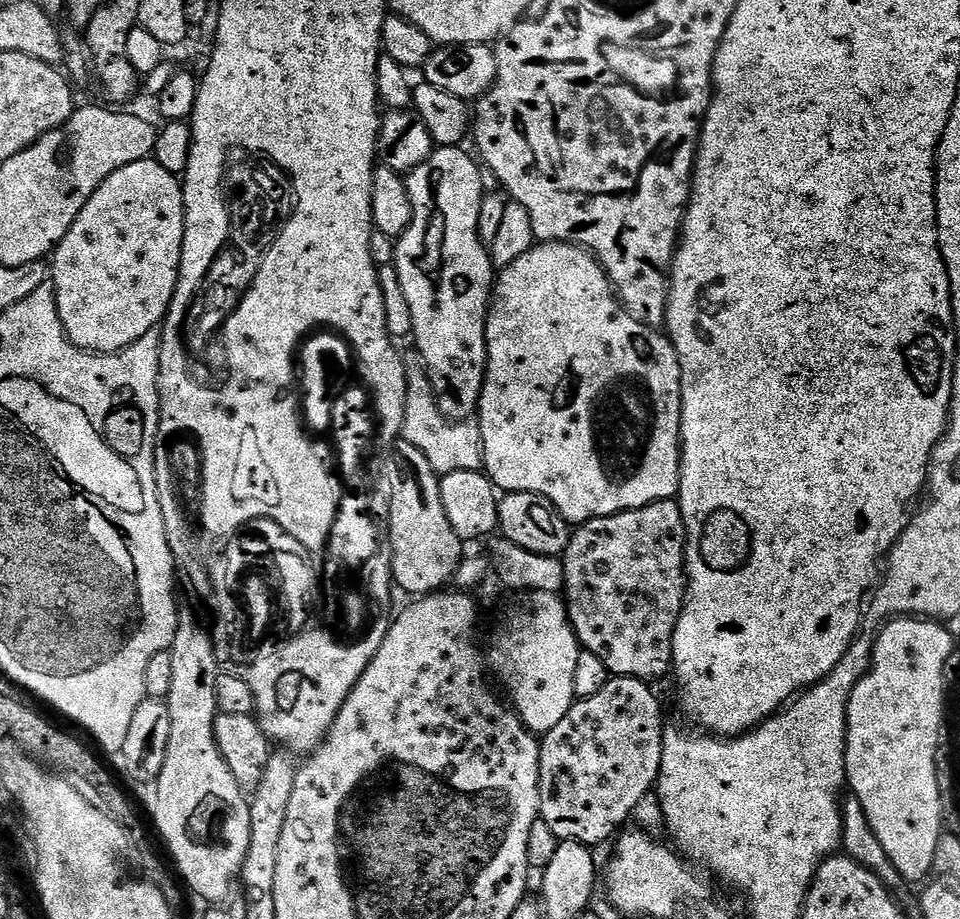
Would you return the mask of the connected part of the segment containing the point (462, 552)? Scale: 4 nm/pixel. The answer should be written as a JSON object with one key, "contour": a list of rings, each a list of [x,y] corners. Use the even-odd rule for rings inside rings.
{"contour":[[[401,439],[398,456],[399,452],[404,463],[404,488],[397,487],[392,495],[386,525],[392,543],[390,576],[396,579],[402,591],[409,592],[409,597],[419,598],[441,591],[447,585],[444,583],[455,577],[460,561],[466,555],[466,544],[458,534],[454,534],[454,526],[450,526],[450,518],[446,518],[446,510],[442,510],[440,477],[430,462],[426,462],[422,450]]]}

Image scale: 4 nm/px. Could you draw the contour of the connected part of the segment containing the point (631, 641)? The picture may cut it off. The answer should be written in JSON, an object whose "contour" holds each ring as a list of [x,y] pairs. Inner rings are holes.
{"contour":[[[675,499],[655,500],[644,508],[631,508],[628,512],[587,520],[569,535],[568,548],[562,557],[562,599],[568,608],[568,622],[581,649],[598,654],[613,677],[629,676],[653,682],[667,672],[669,675],[674,630],[686,599],[684,551],[687,541],[682,510]]]}

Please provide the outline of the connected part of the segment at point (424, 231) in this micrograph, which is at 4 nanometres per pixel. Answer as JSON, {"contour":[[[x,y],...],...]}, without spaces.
{"contour":[[[460,146],[437,147],[422,166],[407,173],[412,217],[408,229],[395,241],[394,261],[402,291],[410,305],[410,318],[414,318],[411,339],[416,340],[415,351],[428,370],[428,381],[432,383],[432,393],[436,396],[440,412],[452,422],[464,422],[475,417],[480,407],[484,375],[488,369],[488,306],[494,287],[492,258],[478,232],[480,203],[486,195],[484,180],[480,177],[482,168],[464,150]]]}

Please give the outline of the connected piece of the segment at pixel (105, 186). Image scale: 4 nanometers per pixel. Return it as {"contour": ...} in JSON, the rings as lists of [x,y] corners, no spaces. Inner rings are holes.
{"contour":[[[149,158],[130,162],[120,169],[115,170],[100,186],[78,214],[69,232],[65,234],[55,251],[50,256],[50,283],[56,292],[55,304],[58,306],[58,318],[62,318],[62,326],[66,330],[68,340],[76,348],[84,352],[107,354],[120,352],[129,348],[142,334],[150,334],[157,331],[168,312],[168,307],[173,307],[178,296],[176,283],[180,277],[180,259],[182,258],[182,238],[184,237],[184,190],[177,173],[170,170],[162,170],[162,166],[155,160]]]}

